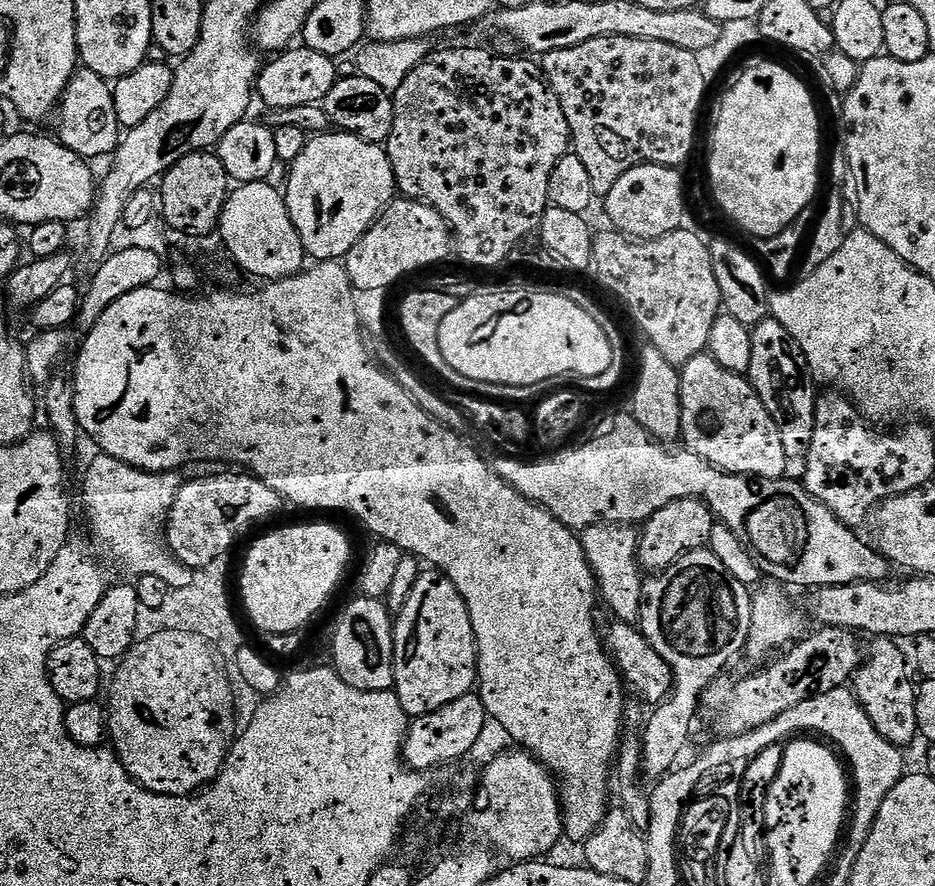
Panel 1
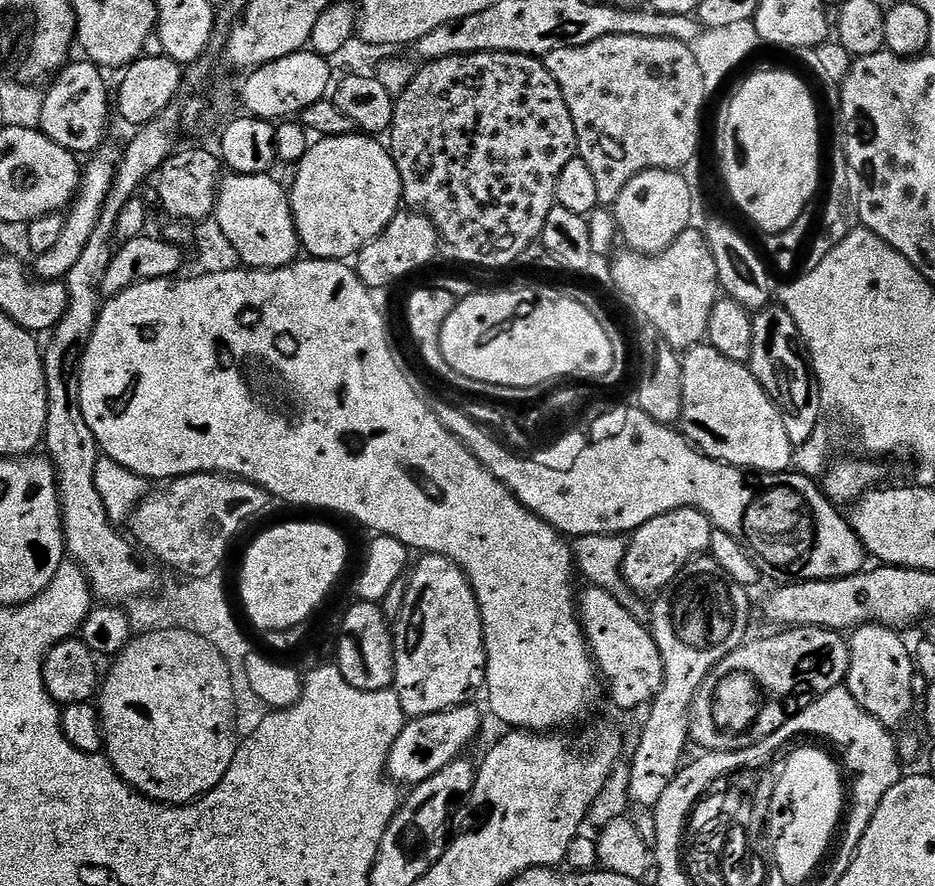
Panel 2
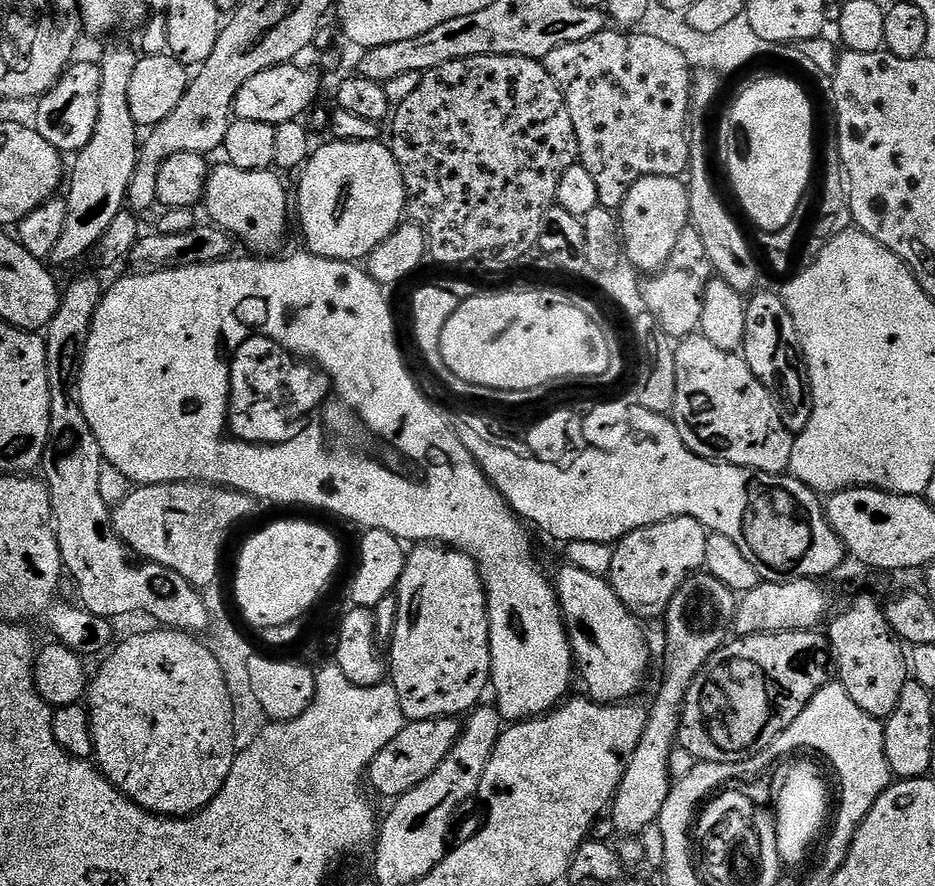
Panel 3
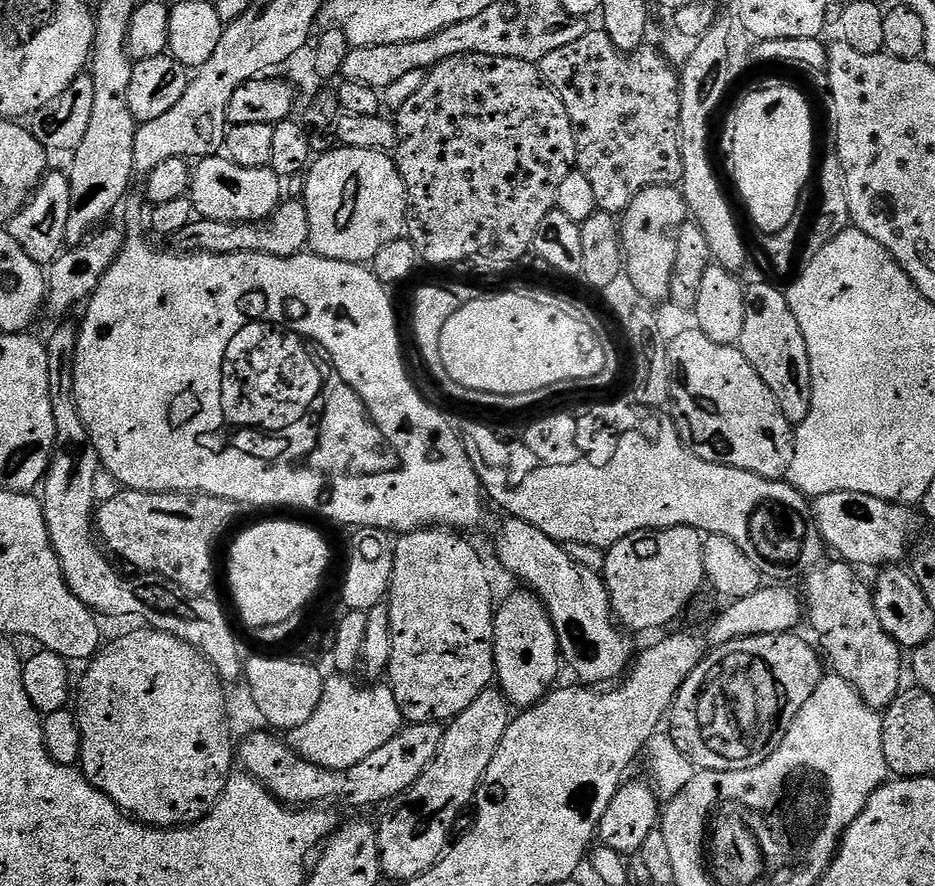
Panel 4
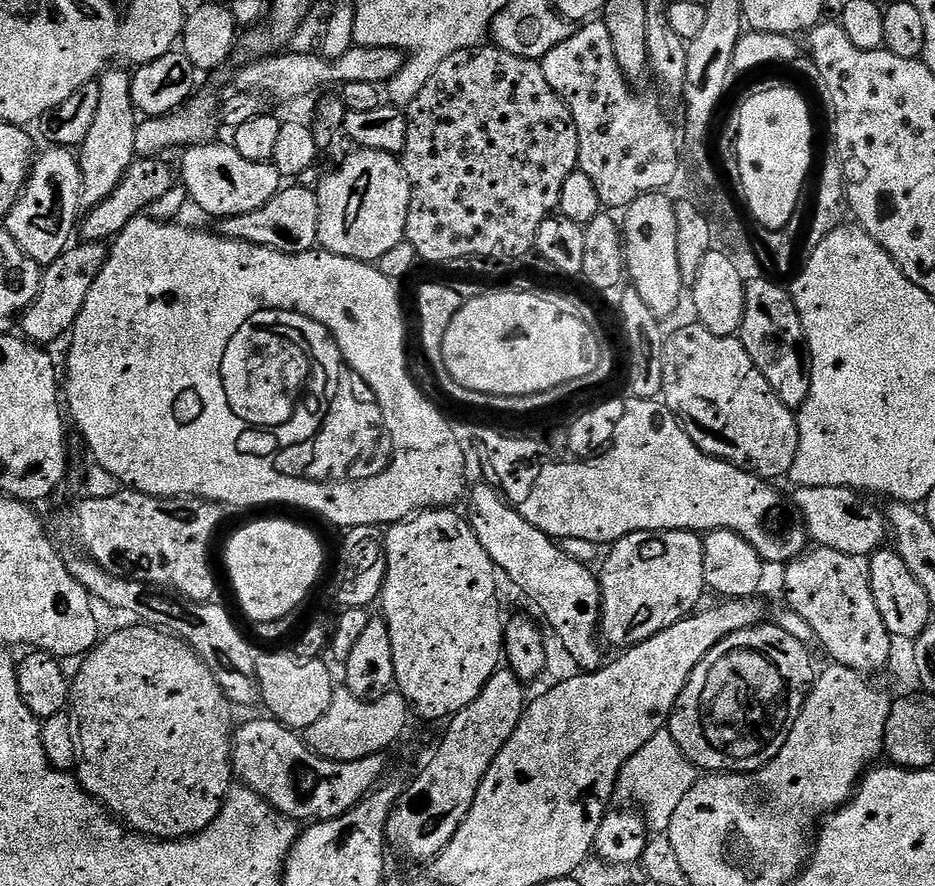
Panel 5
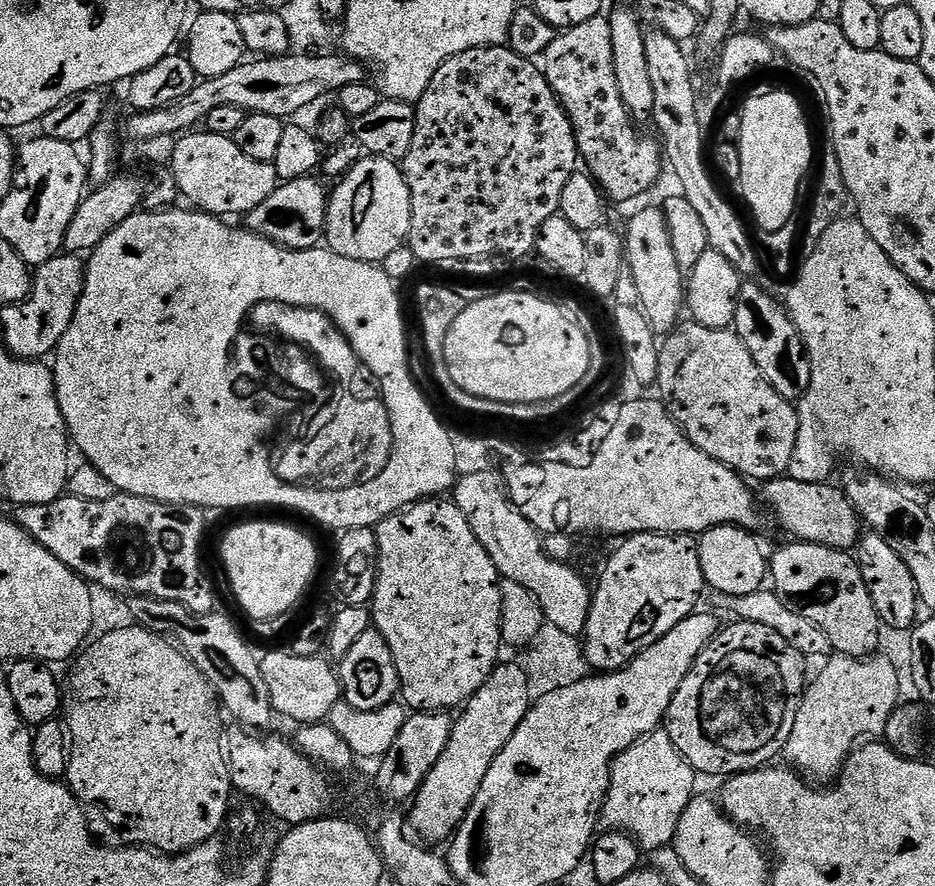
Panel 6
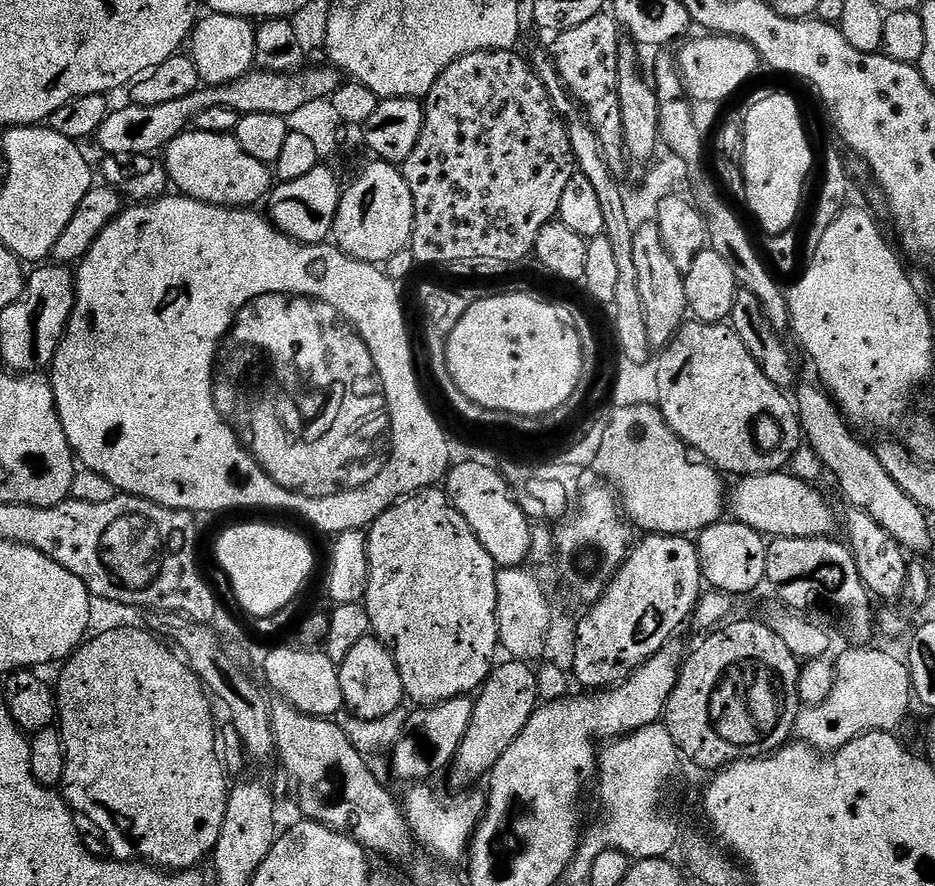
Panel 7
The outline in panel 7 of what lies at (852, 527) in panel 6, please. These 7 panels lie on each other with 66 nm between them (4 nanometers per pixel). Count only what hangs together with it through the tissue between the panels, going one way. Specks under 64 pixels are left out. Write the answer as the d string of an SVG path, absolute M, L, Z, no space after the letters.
M791 471L767 472L757 476L742 476L730 488L730 508L732 504L733 521L750 526L755 532L761 532L766 538L831 537L838 528L838 516L828 505L828 500L816 489L815 483L800 480Z

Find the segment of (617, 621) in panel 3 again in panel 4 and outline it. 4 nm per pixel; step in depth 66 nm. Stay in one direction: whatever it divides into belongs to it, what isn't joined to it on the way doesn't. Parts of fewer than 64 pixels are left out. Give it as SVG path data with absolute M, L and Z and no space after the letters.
M505 519L505 524L496 532L496 556L506 571L522 580L543 602L548 616L555 627L556 637L559 639L561 657L581 679L581 683L588 686L602 686L604 682L613 683L621 679L635 657L635 640L627 631L624 631L615 618L612 610L612 599L601 573L582 566L582 562L574 562L570 558L567 547L551 540L542 530L530 526L525 520Z

